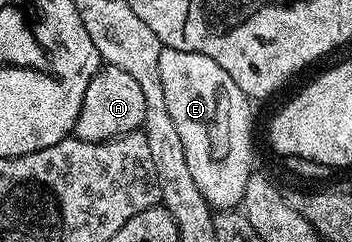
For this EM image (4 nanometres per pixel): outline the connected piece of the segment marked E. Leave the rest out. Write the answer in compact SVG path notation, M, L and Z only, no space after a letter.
M164 47L159 62L161 73L161 86L164 90L165 103L168 106L169 115L173 119L174 128L181 137L184 146L185 162L189 165L190 176L194 184L201 191L208 206L215 211L229 211L238 208L243 202L246 183L249 181L253 166L251 158L255 151L251 148L251 107L252 100L248 99L237 84L217 61L205 57L201 53L185 53L181 49L169 49Z

